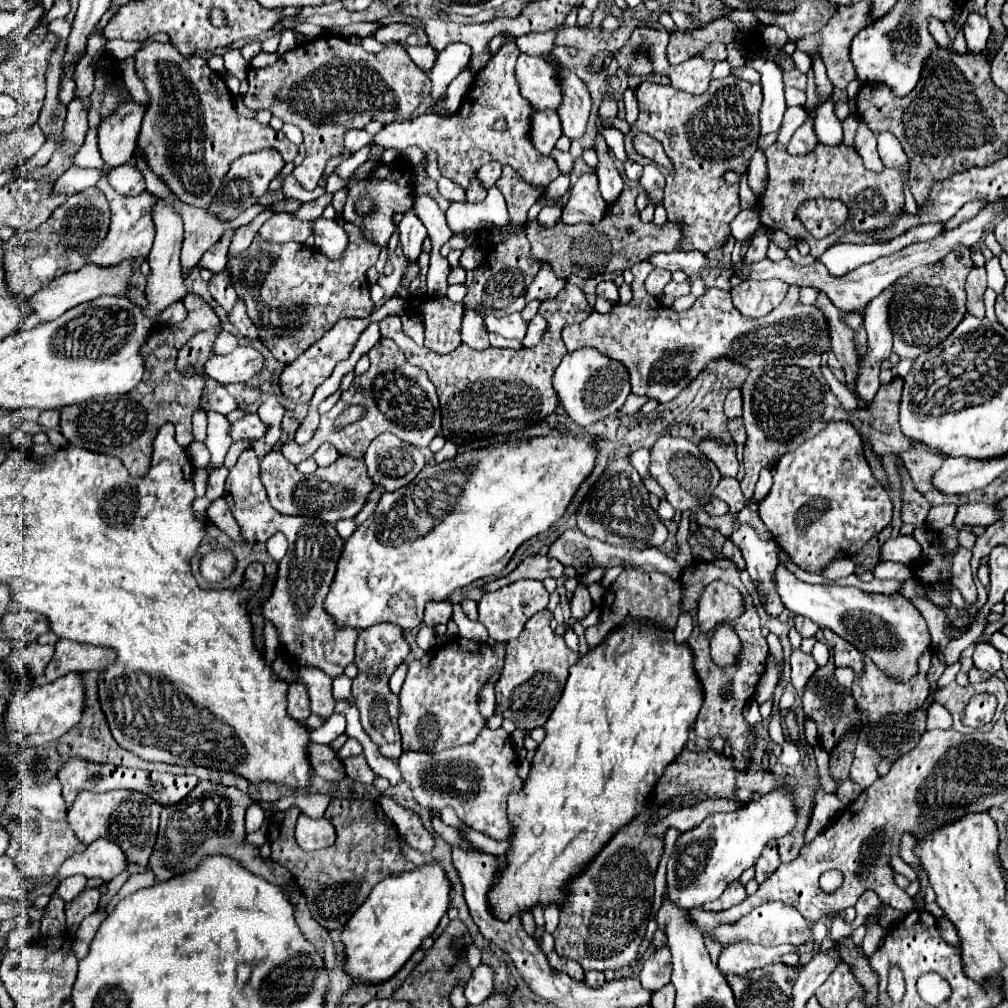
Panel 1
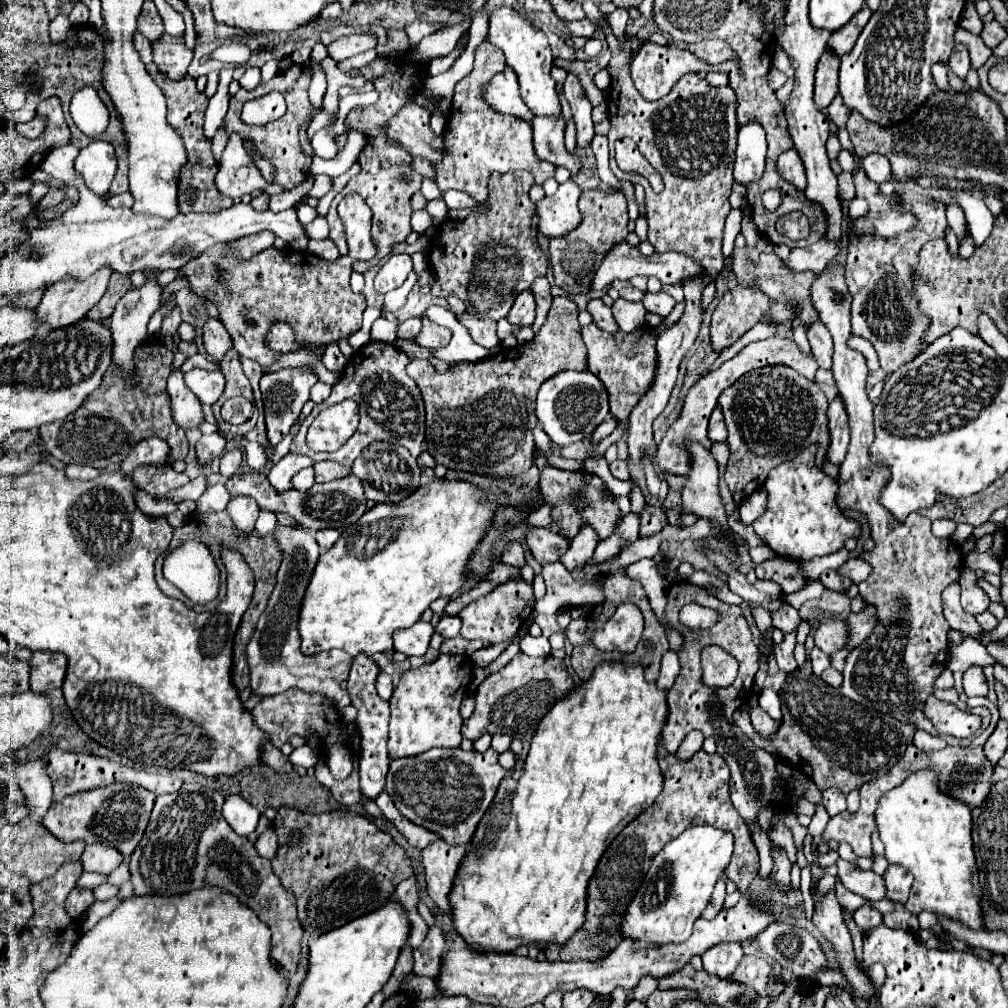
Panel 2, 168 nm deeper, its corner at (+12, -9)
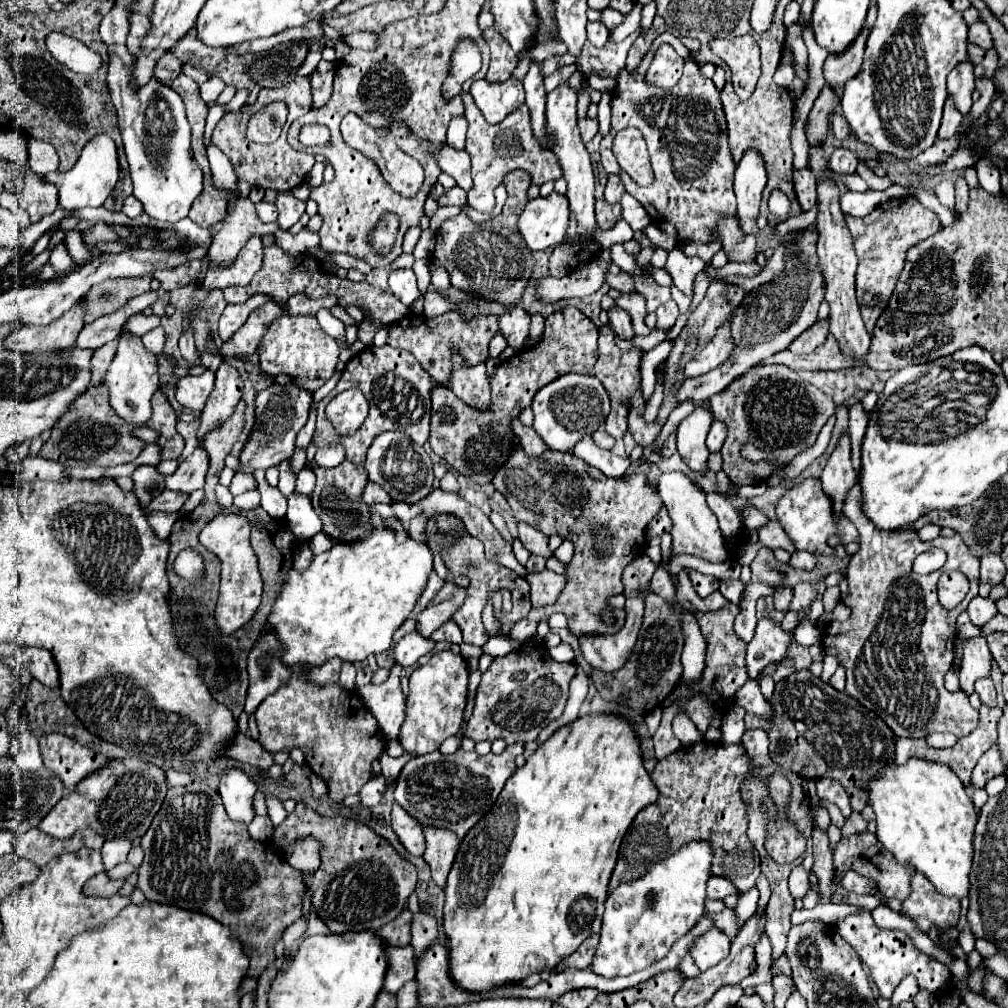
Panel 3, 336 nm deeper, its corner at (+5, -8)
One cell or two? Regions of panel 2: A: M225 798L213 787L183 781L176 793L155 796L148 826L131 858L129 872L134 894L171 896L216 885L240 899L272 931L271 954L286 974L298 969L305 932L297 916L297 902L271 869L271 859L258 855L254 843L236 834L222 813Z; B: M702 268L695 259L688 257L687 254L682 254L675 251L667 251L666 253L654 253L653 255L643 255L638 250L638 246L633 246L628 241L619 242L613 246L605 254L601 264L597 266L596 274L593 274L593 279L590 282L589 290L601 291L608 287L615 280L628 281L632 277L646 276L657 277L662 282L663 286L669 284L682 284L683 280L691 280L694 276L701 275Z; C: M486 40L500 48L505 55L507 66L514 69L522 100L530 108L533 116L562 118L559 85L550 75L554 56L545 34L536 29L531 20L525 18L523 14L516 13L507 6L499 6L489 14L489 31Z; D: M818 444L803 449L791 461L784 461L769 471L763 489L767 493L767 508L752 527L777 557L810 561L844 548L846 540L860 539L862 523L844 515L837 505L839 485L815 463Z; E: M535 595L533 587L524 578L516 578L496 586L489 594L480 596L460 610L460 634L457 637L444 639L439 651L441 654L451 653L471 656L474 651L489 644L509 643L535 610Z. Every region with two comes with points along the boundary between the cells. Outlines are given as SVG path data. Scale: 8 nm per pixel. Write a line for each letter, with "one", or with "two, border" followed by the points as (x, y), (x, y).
A: one
B: one
C: one
D: one
E: two, border (459, 634), (464, 638), (480, 639), (489, 643)

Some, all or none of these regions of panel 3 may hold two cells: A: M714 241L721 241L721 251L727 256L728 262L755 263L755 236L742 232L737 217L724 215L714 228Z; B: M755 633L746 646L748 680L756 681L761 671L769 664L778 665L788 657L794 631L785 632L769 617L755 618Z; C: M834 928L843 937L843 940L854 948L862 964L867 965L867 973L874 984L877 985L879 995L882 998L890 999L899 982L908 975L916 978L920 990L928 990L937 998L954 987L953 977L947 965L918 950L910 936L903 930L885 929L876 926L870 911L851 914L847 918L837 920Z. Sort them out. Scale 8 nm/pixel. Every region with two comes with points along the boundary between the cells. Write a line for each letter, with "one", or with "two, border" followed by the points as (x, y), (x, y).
A: one
B: one
C: one

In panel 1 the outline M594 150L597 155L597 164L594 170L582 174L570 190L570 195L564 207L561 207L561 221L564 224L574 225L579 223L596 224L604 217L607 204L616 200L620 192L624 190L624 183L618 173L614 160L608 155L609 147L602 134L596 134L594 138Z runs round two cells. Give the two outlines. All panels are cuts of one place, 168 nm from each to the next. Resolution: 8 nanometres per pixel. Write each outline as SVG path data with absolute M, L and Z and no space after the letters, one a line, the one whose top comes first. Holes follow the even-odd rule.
M596 134L594 150L597 155L594 171L598 177L599 190L603 200L610 204L616 200L617 196L620 196L625 184L616 169L614 160L608 155L609 147L606 145L606 140L602 134Z
M594 170L582 174L570 190L561 221L564 224L596 224L604 217L607 202L603 200Z

